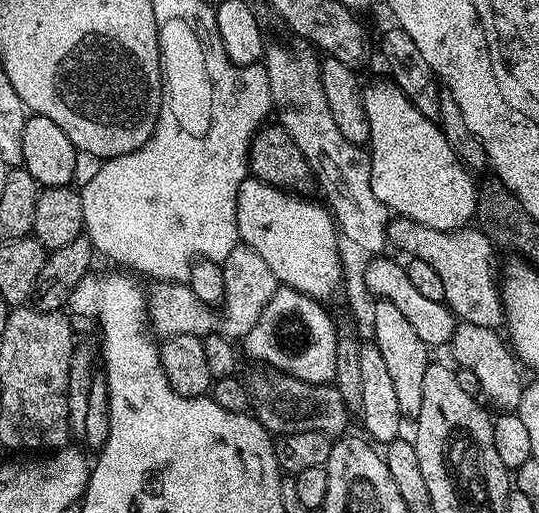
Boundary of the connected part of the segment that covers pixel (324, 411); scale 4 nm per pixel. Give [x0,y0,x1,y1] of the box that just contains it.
[246,366,349,438]

